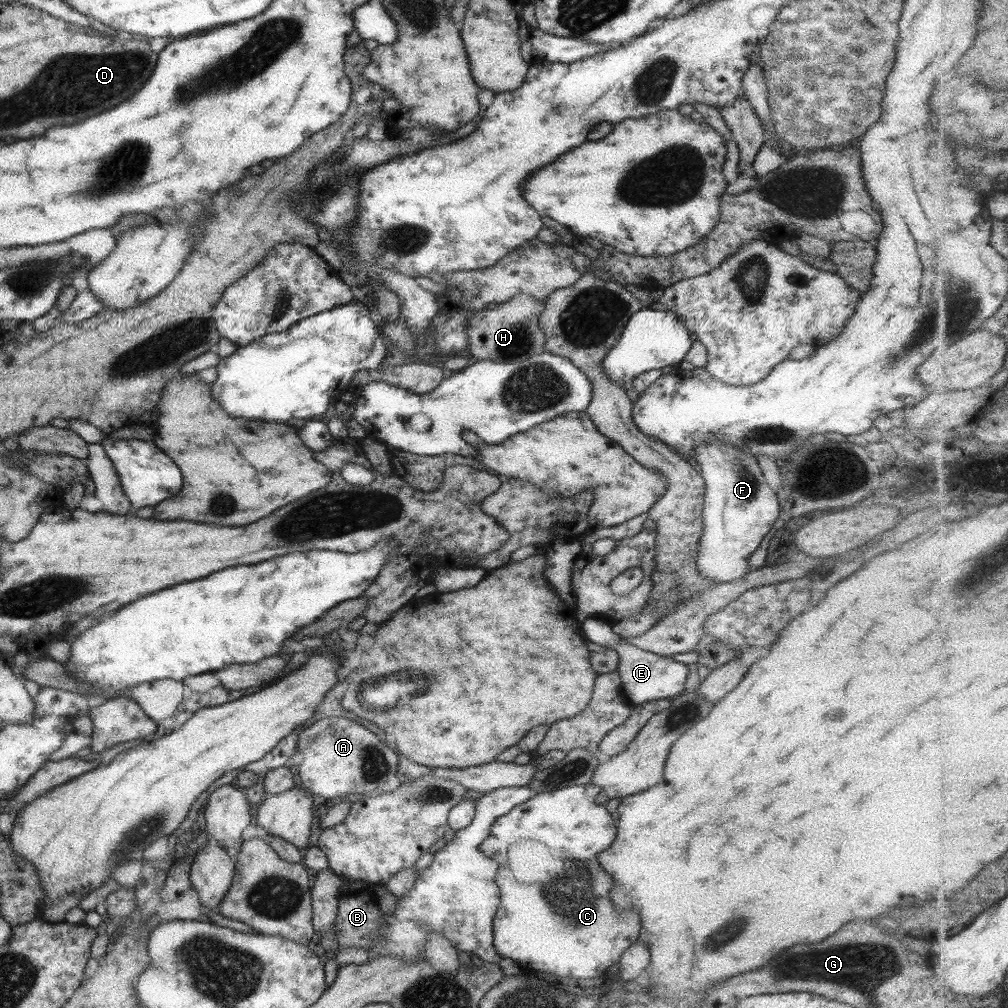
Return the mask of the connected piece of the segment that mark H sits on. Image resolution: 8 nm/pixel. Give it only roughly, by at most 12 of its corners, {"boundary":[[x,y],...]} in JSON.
{"boundary":[[527,294],[467,318],[478,360],[515,363],[544,351],[545,299]]}

